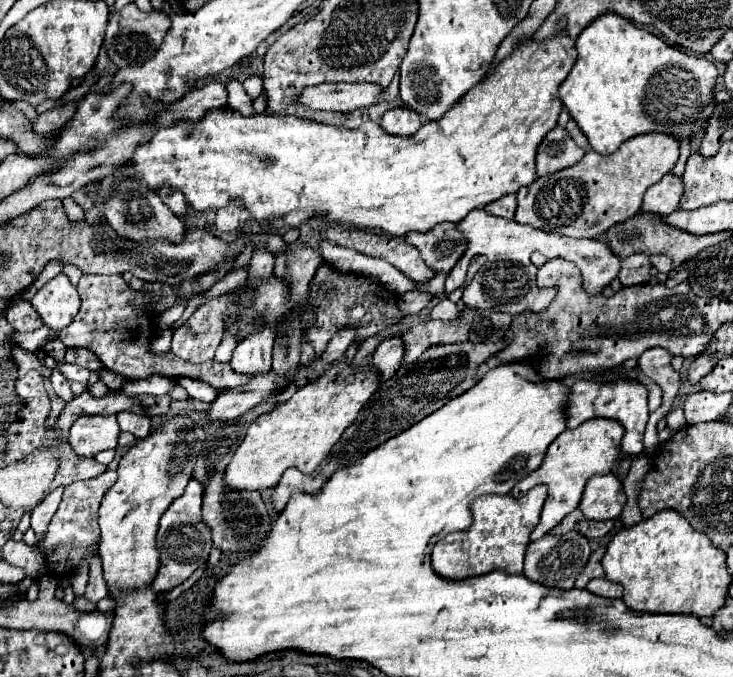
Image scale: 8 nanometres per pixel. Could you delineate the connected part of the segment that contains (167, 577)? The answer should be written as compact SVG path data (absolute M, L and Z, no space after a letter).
M191 478L183 496L173 500L173 504L161 516L159 532L157 532L157 550L161 554L159 558L161 564L155 580L151 582L151 588L155 592L169 592L177 588L209 558L211 540L209 540L209 530L205 528L205 522L201 518L201 496L203 496L201 482Z

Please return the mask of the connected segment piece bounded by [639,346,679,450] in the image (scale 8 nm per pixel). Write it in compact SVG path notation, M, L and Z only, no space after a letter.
M661 346L649 348L649 350L645 350L639 356L639 368L643 370L643 374L647 378L657 382L661 386L661 392L663 392L663 402L651 414L649 424L647 424L645 429L643 438L644 450L651 450L653 446L659 444L657 442L657 422L669 414L669 410L673 406L673 400L675 400L675 394L679 390L679 372L673 370L671 358L673 356L669 354L669 350L665 350Z

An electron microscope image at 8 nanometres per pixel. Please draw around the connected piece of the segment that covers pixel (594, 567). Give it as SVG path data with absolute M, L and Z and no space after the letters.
M599 546L599 548L591 554L591 558L589 558L589 562L587 562L587 566L585 566L585 570L579 574L579 578L577 578L577 582L575 582L575 588L585 588L589 580L593 580L593 578L603 578L603 576L605 576L605 572L603 572L603 568L601 568L601 558L603 558L603 554L605 554L605 546Z

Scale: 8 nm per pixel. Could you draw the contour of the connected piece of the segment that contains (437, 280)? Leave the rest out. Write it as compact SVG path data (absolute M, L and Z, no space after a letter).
M437 272L431 280L419 282L419 284L415 286L415 290L431 294L435 300L445 300L445 298L447 298L447 292L445 292L445 280L447 280L447 274L445 274L445 272Z

